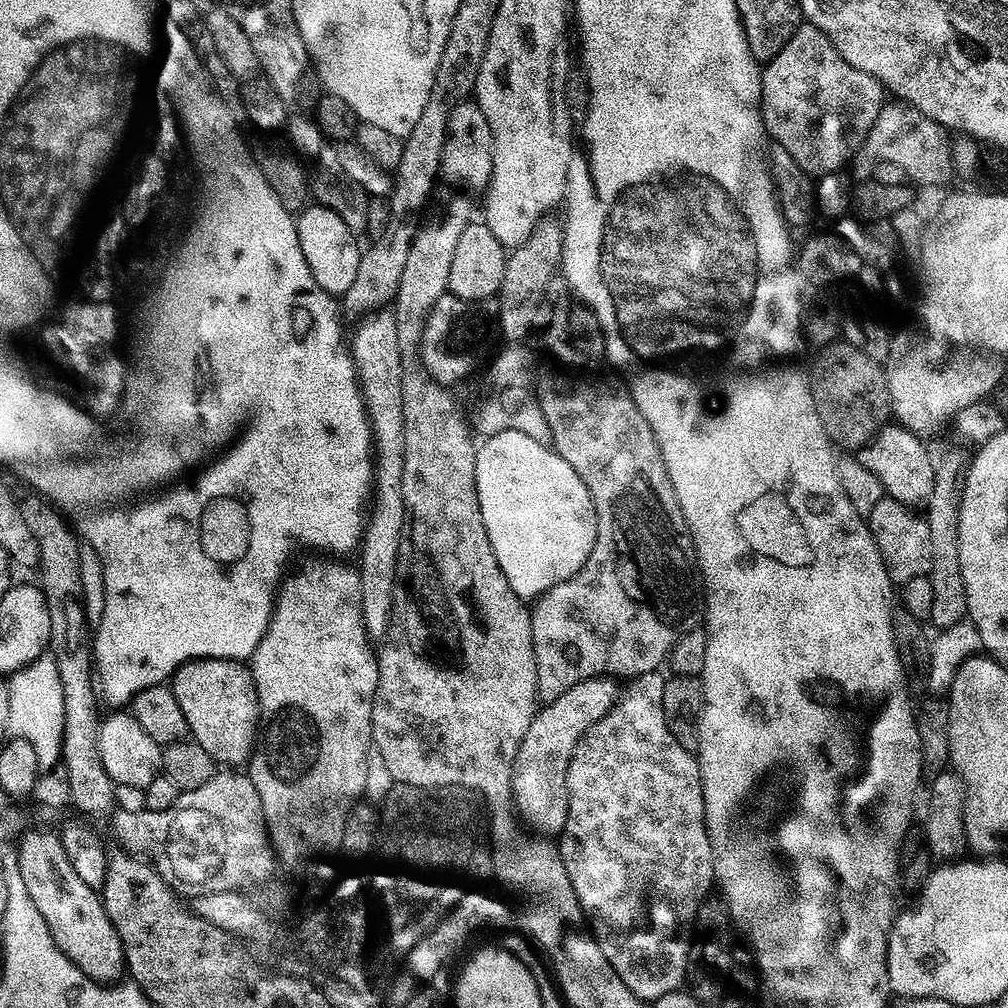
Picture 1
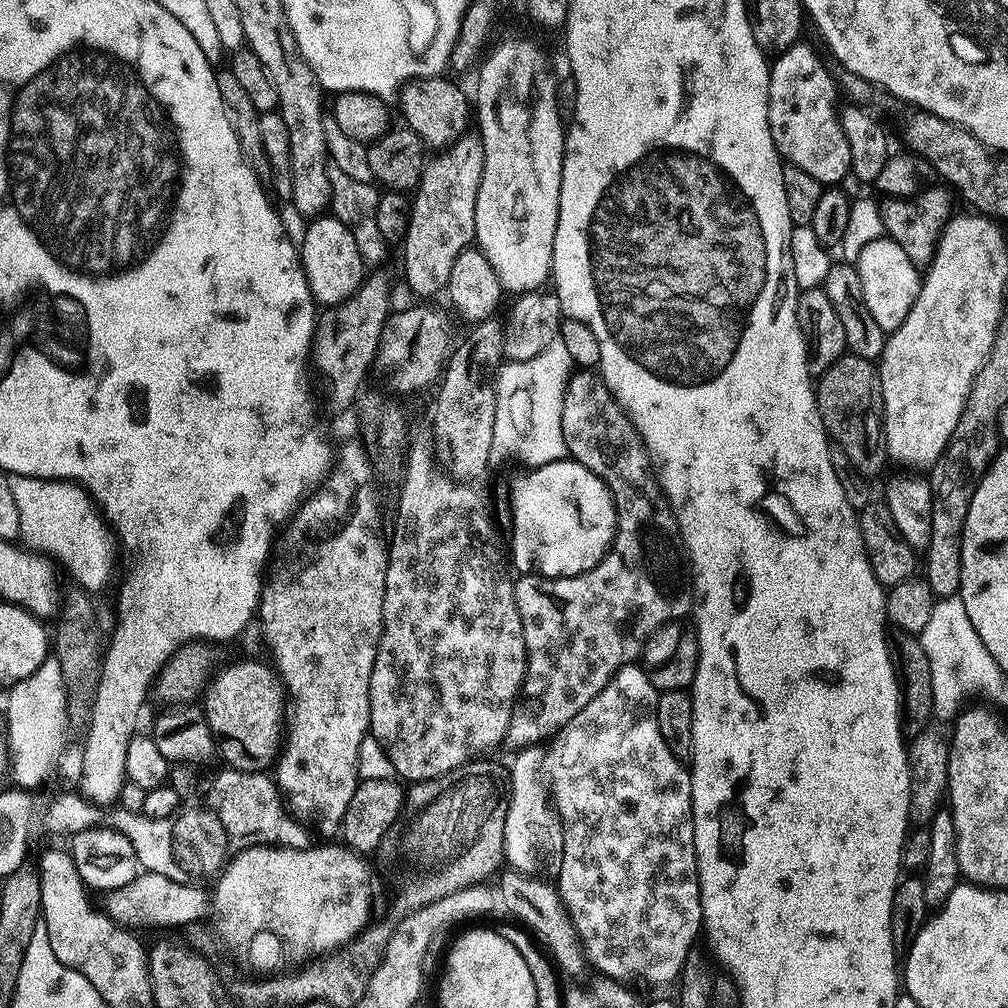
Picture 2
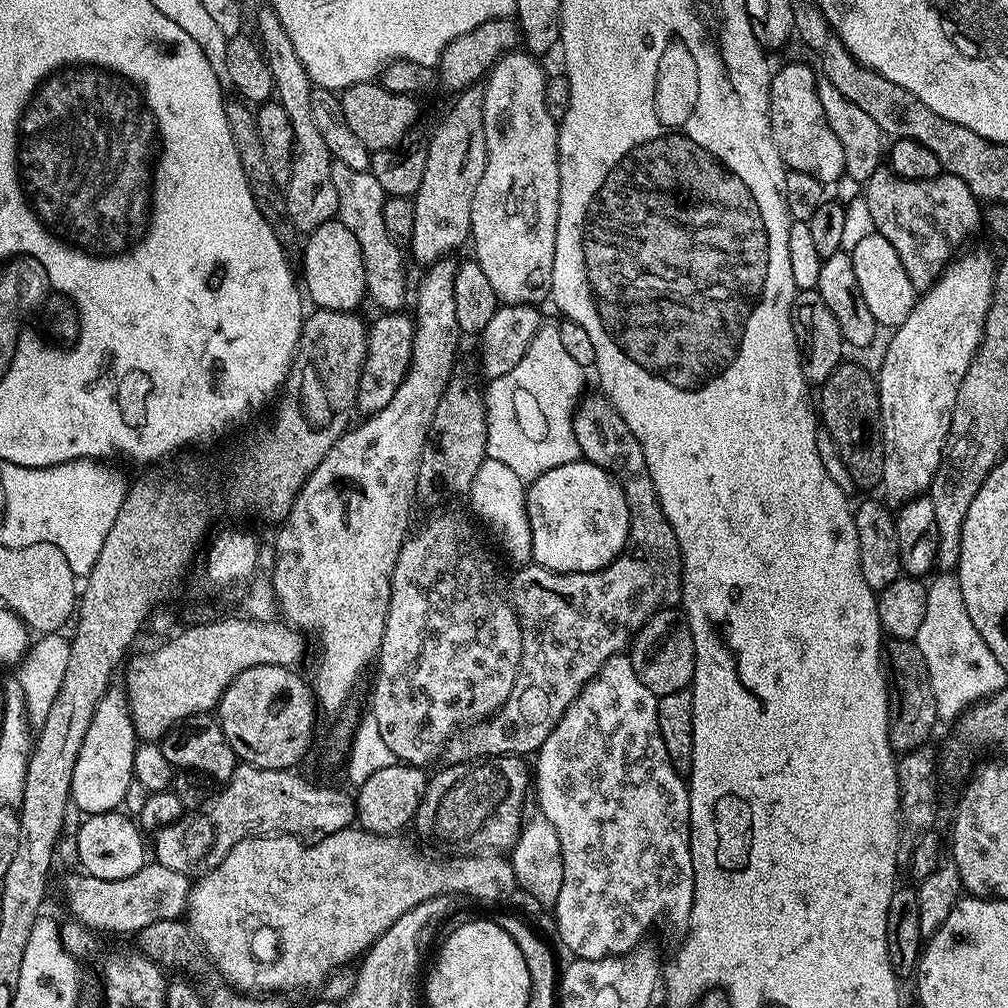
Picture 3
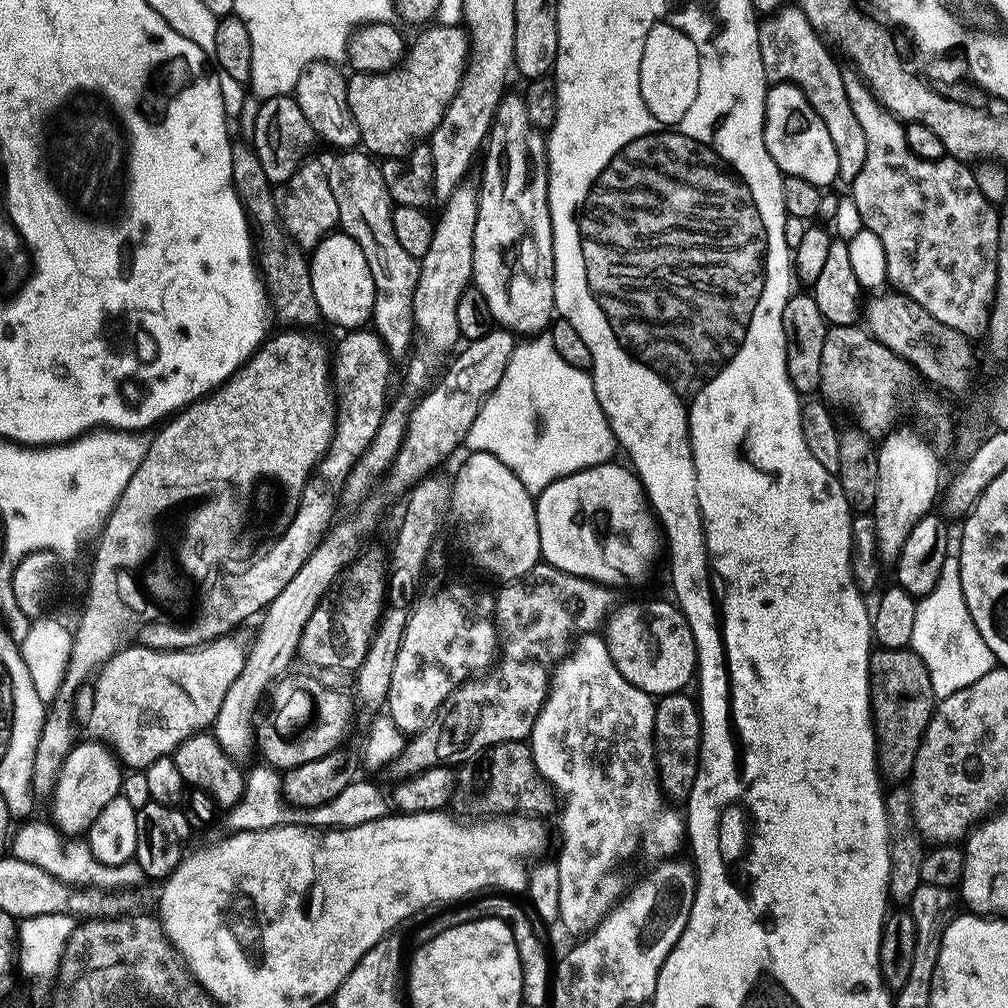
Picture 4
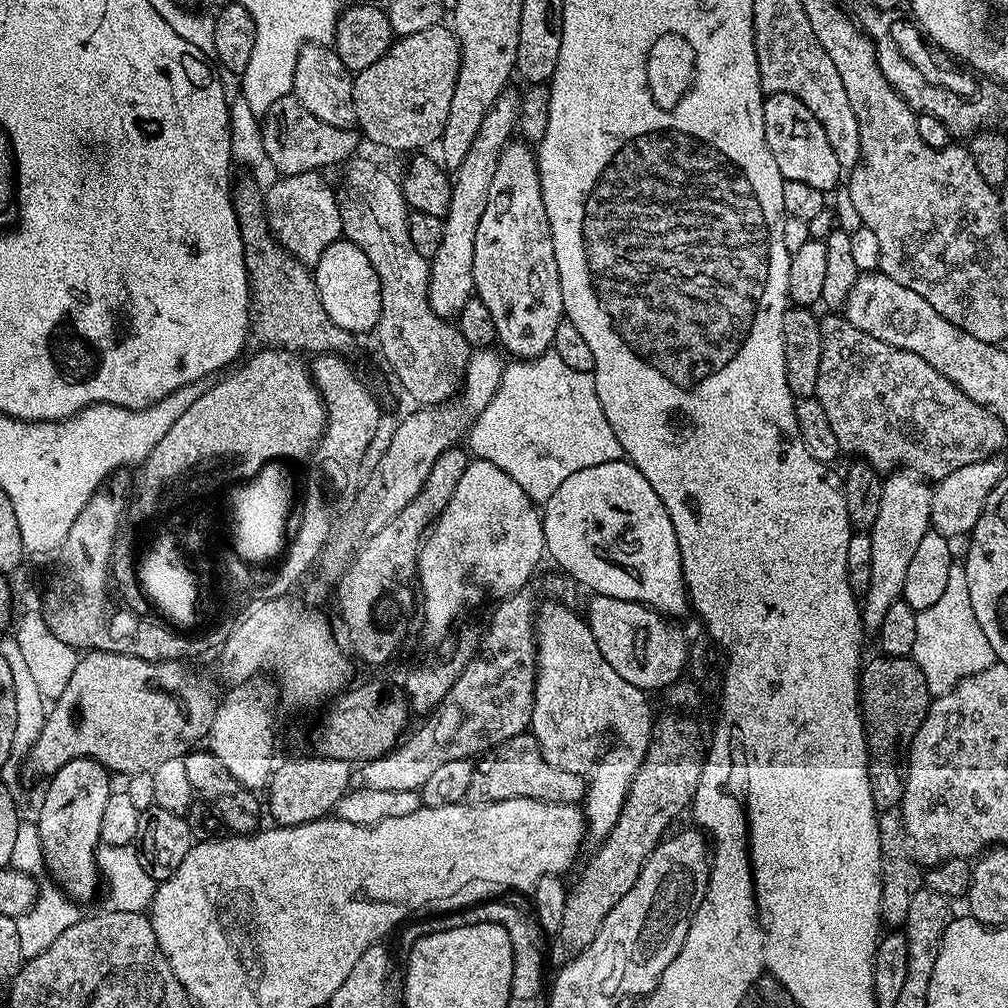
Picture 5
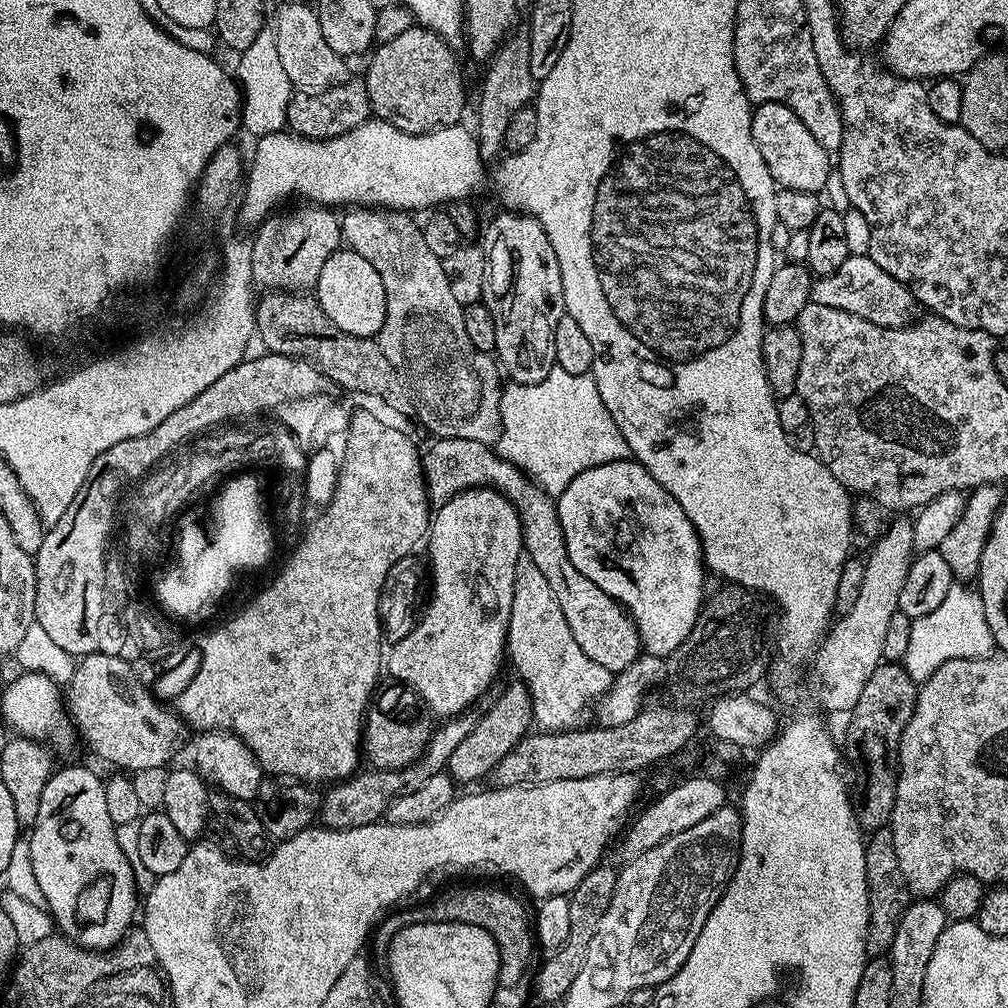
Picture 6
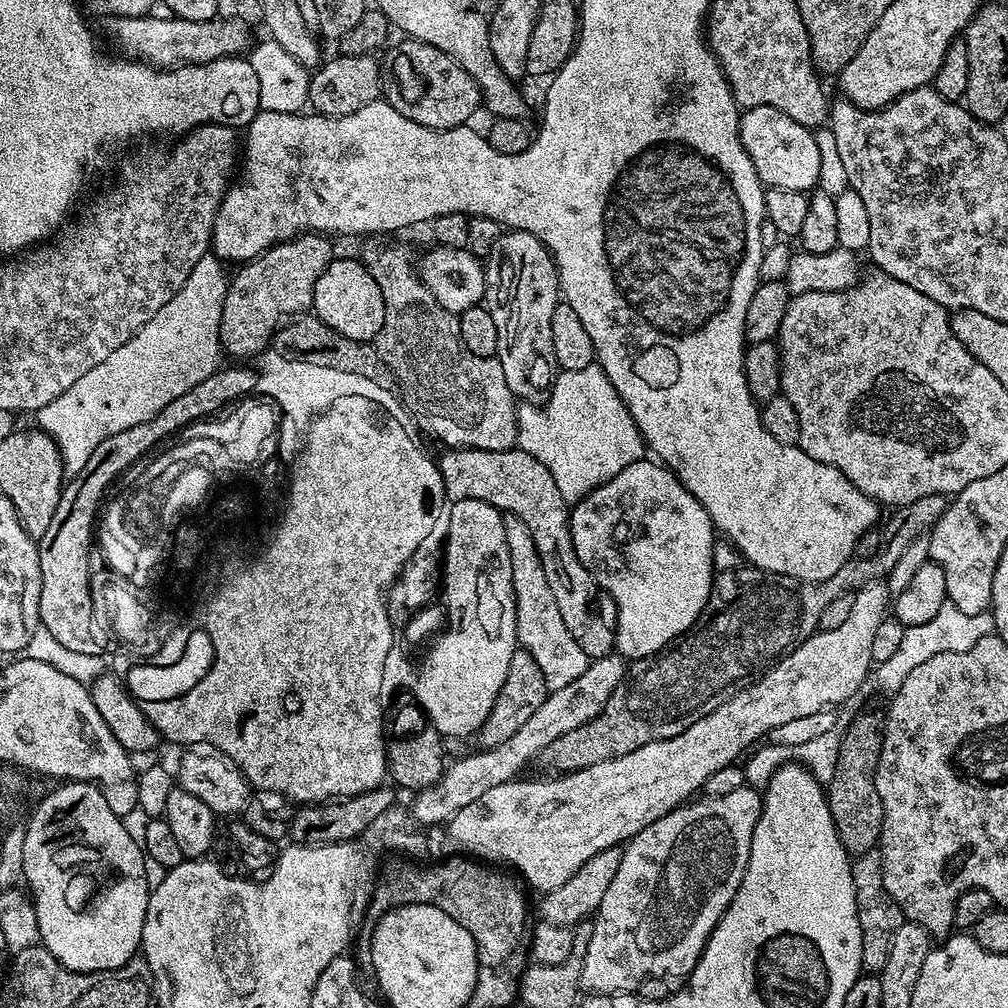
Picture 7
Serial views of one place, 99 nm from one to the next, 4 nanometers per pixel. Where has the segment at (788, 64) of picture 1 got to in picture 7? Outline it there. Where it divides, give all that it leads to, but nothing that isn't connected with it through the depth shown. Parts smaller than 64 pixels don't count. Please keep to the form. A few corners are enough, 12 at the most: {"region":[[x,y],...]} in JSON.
{"region":[[774,106],[747,109],[740,141],[761,184],[811,193],[816,133]]}

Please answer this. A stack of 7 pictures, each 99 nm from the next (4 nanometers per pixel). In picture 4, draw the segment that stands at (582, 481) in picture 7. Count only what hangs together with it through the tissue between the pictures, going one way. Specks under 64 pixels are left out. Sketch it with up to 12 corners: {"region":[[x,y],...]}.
{"region":[[517,343],[464,444],[533,494],[607,464],[591,375]]}

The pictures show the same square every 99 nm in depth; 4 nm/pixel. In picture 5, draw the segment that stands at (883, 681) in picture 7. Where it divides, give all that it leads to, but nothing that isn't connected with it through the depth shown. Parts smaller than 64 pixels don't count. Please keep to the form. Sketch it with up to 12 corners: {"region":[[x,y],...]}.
{"region":[[963,559],[917,612],[911,659],[929,697],[997,663]]}

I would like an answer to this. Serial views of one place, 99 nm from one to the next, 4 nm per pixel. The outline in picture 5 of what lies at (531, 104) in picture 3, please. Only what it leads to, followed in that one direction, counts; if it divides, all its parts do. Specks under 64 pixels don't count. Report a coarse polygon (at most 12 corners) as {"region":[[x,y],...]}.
{"region":[[505,145],[474,242],[475,295],[517,360],[565,314],[536,153]]}

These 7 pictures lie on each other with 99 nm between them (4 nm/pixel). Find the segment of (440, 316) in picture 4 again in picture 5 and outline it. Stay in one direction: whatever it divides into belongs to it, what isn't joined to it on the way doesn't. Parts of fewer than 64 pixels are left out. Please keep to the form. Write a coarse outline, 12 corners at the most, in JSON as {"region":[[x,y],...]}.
{"region":[[505,90],[451,177],[430,257],[434,314],[473,299],[474,242],[521,93]]}

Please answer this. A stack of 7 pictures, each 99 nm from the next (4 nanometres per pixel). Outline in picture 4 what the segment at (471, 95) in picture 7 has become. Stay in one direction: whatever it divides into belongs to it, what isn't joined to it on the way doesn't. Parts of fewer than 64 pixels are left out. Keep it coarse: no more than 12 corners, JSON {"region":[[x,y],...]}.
{"region":[[435,23],[399,67],[353,71],[348,105],[373,157],[408,155],[442,122],[468,65]]}

